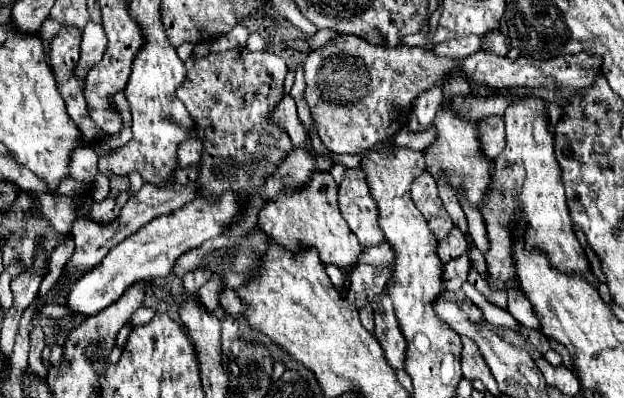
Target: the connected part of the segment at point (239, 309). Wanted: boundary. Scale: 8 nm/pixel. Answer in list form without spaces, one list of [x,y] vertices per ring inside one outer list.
[[[228,287],[220,295],[220,305],[228,315],[236,315],[236,317],[240,317],[244,313],[244,309],[246,309],[246,303],[242,303],[238,299],[238,295],[234,293],[234,289],[228,289]]]

